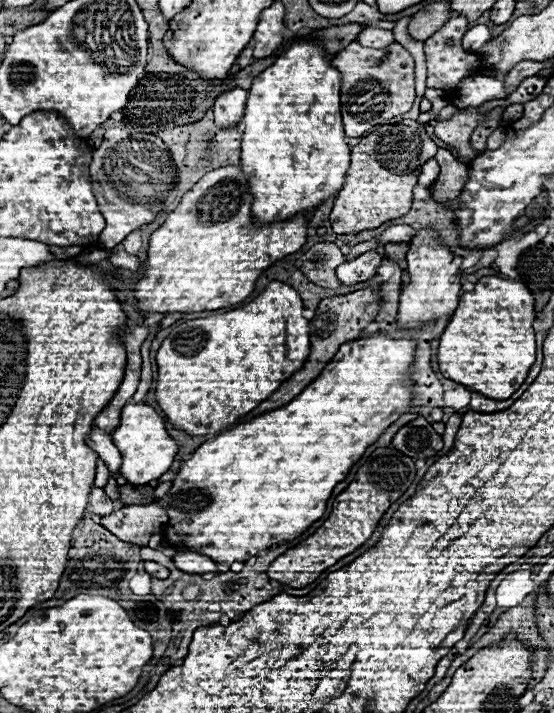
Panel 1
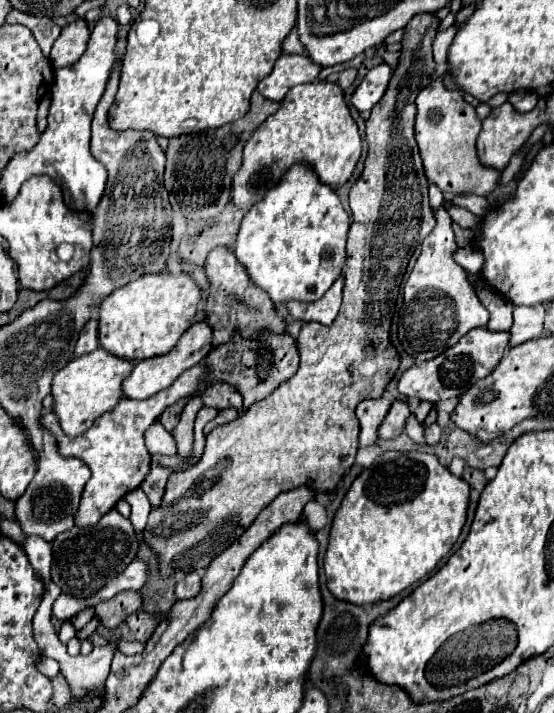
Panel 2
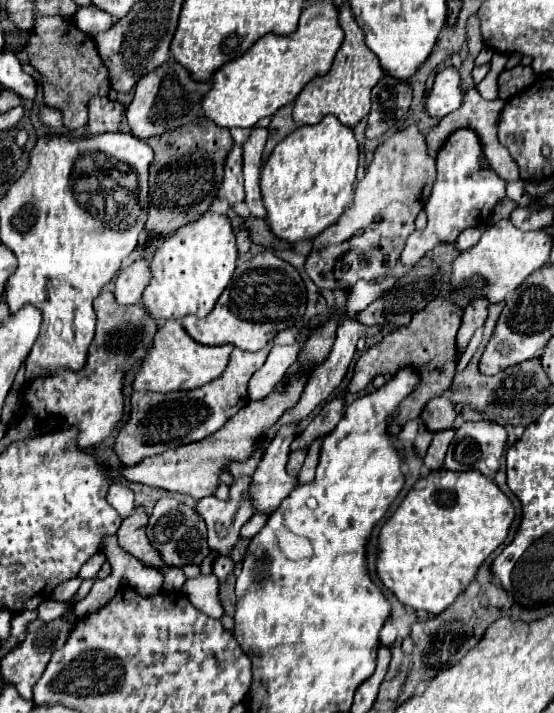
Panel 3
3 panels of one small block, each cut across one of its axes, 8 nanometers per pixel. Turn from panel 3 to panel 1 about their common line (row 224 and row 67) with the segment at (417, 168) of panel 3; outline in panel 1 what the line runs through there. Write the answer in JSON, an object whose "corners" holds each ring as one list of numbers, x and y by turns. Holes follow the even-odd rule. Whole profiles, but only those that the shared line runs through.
{"corners":[[352,42,342,52,338,52,330,64,342,74,340,104,344,130,350,138,360,138,372,126,382,124,386,118,408,112,416,100,414,60,410,52,396,42,388,48,364,48,358,42]]}

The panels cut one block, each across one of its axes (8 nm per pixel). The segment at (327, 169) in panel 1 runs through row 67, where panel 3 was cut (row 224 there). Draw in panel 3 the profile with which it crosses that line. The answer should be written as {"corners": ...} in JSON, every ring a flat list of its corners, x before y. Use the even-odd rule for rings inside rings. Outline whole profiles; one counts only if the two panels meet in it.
{"corners":[[334,114,312,126,300,126,288,134,270,154,260,188,268,210,266,222,272,232,288,242,314,238,332,226,348,204,352,204,358,168,358,142,354,130,340,124]]}

